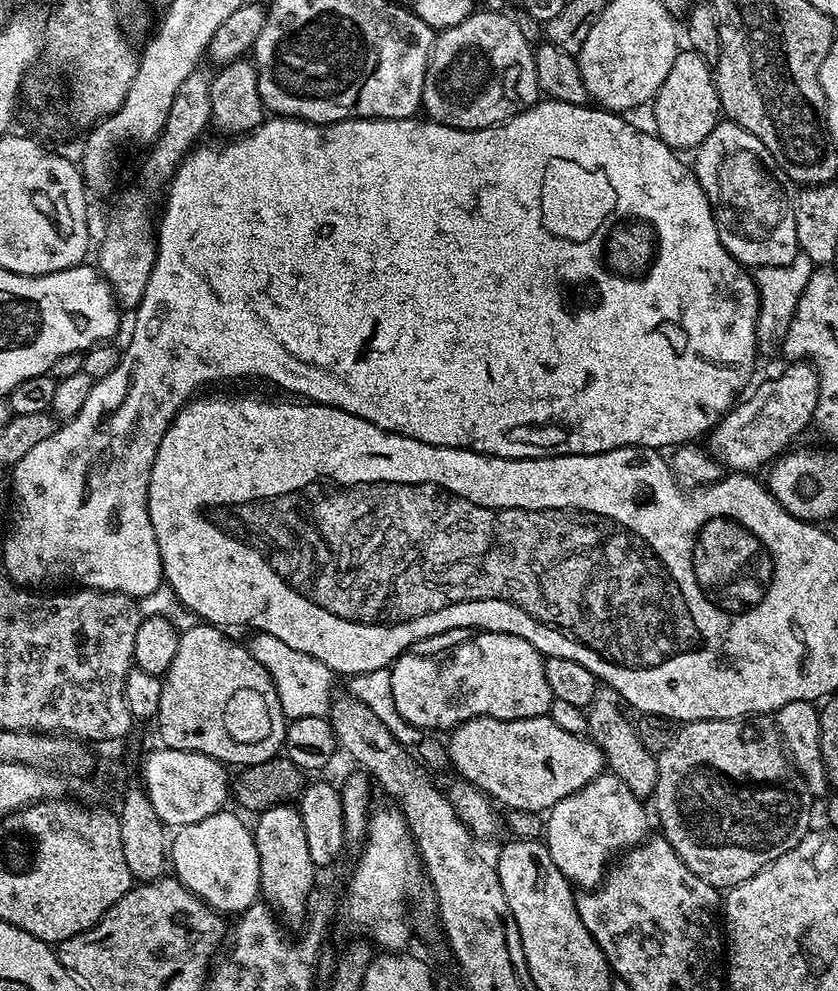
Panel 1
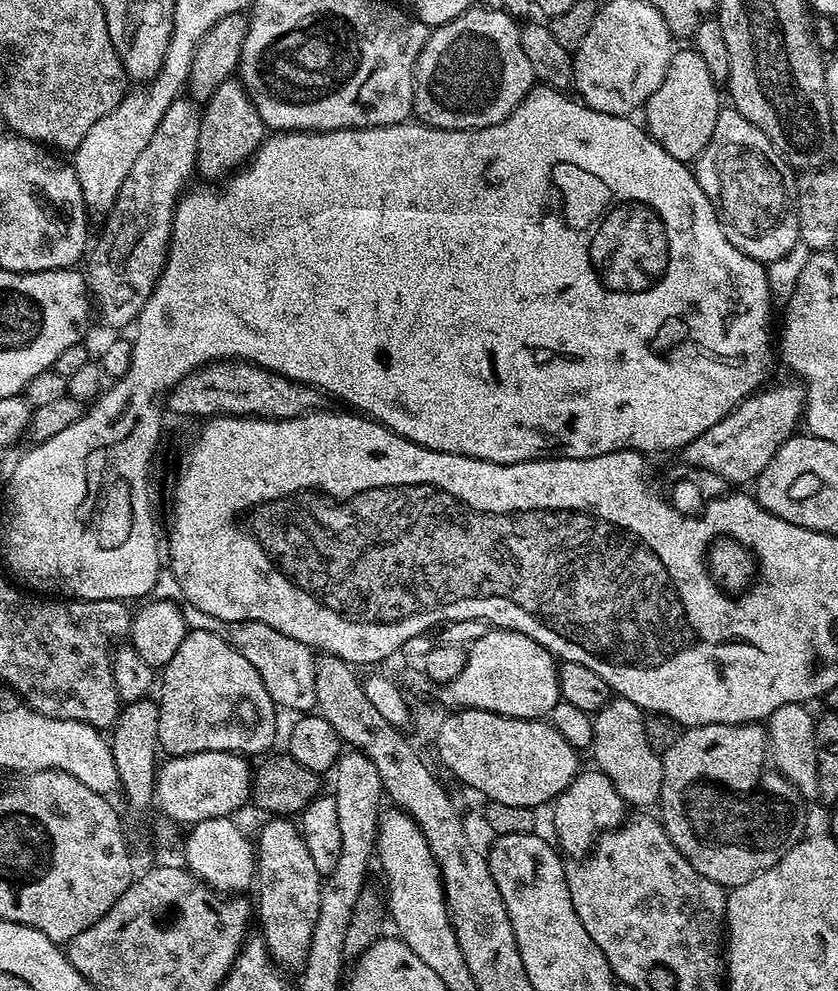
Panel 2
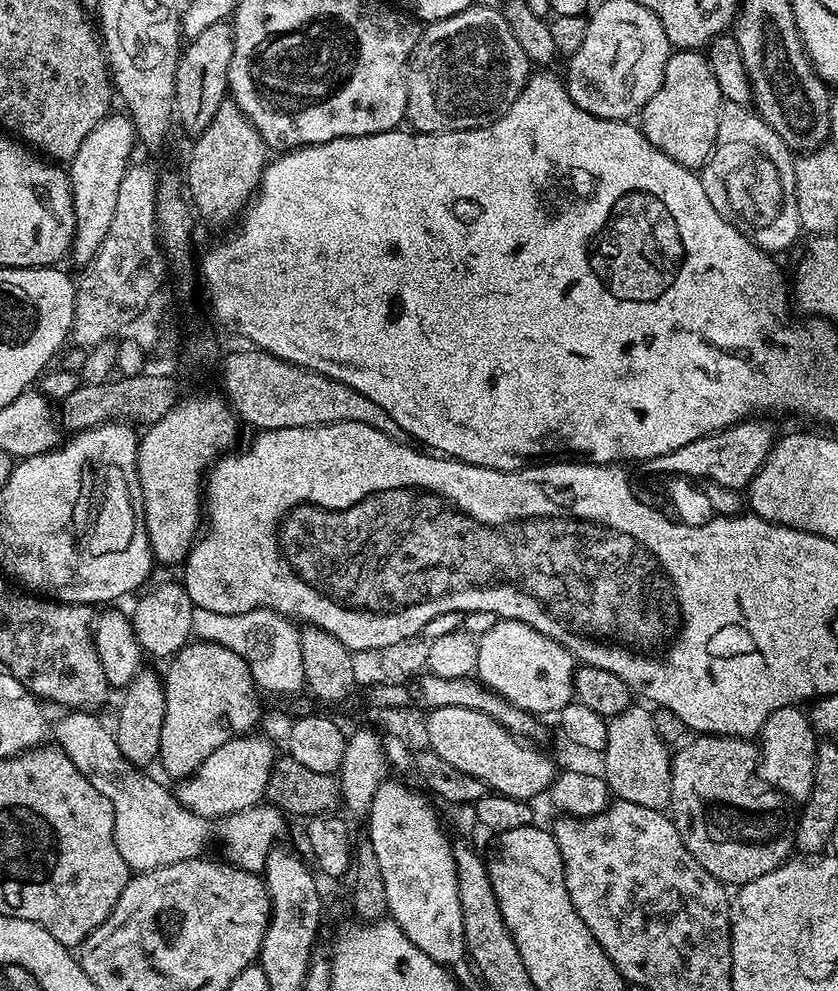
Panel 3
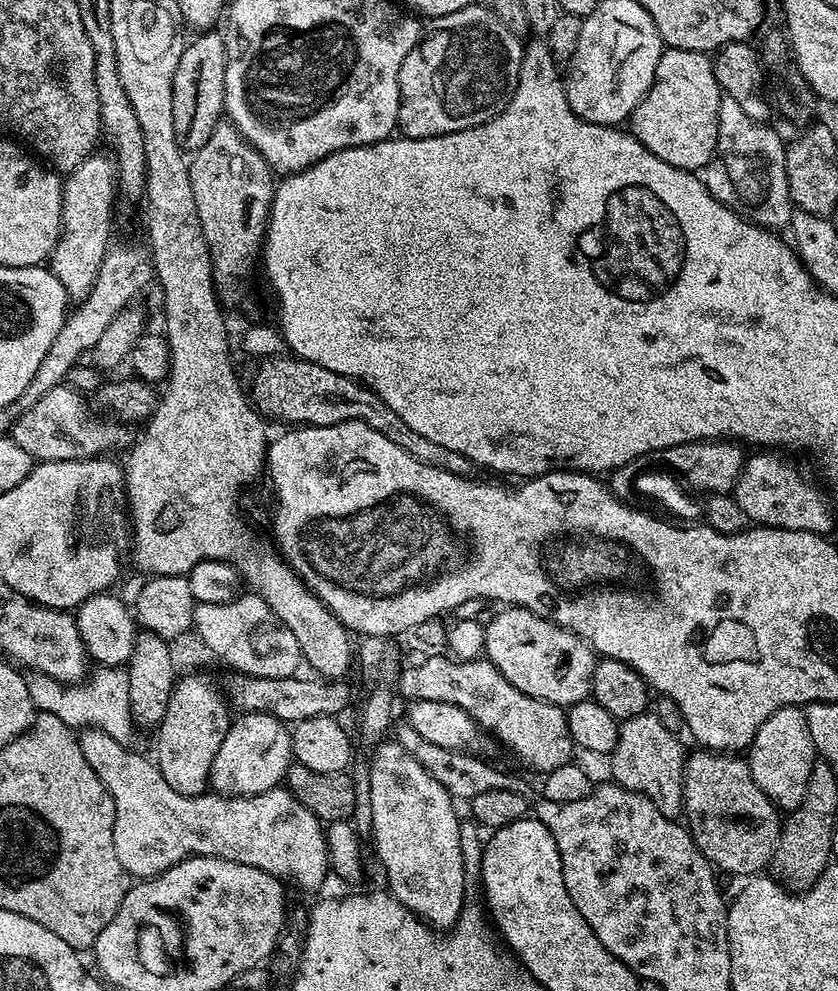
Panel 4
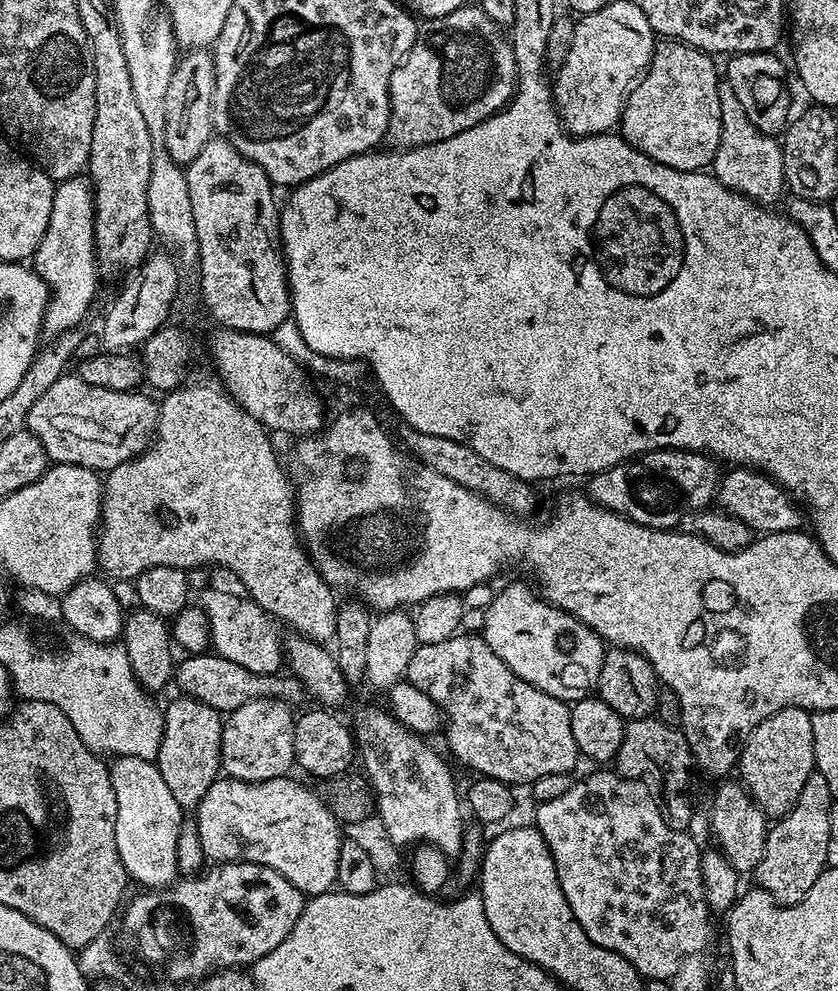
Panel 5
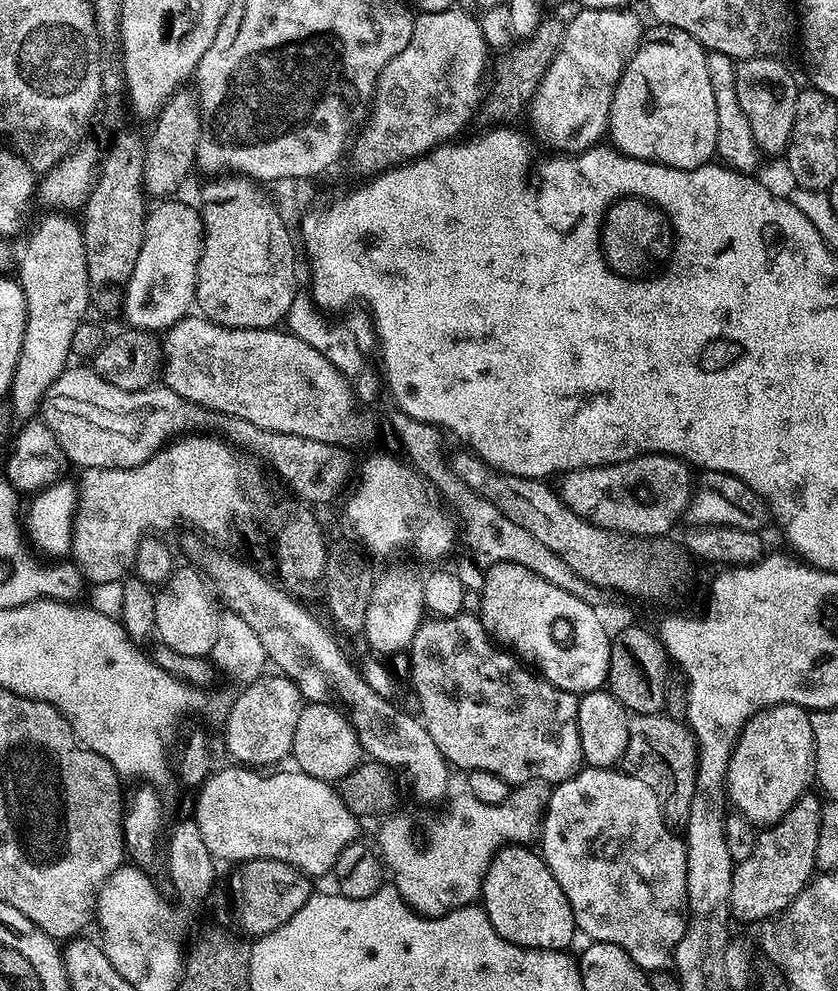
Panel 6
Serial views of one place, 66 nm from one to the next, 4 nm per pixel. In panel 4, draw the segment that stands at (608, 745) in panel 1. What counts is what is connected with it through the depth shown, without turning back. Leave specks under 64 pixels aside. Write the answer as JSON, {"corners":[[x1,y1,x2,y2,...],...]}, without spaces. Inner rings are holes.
{"corners":[[651,711,623,721,620,737,610,754,612,760,611,779,635,792,649,796,662,810,662,814,676,818,684,811,684,761,686,751,680,745,681,737,666,730,662,722]]}

